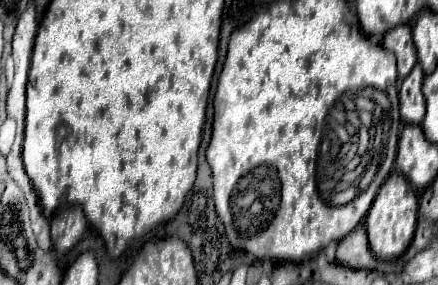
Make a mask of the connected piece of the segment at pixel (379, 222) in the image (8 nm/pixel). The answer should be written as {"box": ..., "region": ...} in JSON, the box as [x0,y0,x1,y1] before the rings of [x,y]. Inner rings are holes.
{"box":[365,173,419,261],"region":[[[391,173],[389,179],[383,183],[379,195],[375,197],[365,219],[369,247],[379,261],[393,261],[405,253],[405,249],[413,241],[413,233],[417,225],[417,207],[419,207],[419,199],[411,183],[407,183],[407,179],[403,179],[401,173]]]}

